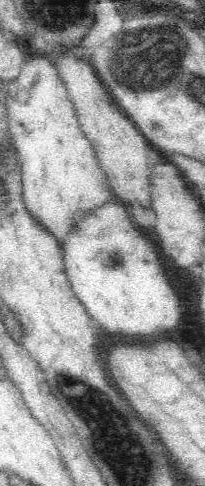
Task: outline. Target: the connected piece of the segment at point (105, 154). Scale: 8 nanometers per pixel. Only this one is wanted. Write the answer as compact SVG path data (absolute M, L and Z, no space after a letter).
M60 47L53 51L51 56L53 64L68 85L70 95L75 101L78 116L82 118L82 130L86 131L86 136L98 150L111 192L126 204L136 199L140 206L148 209L150 204L150 189L146 183L148 141L132 119L128 119L129 116L122 110L119 100L108 90L91 58L78 57L77 53L72 52L72 47Z

